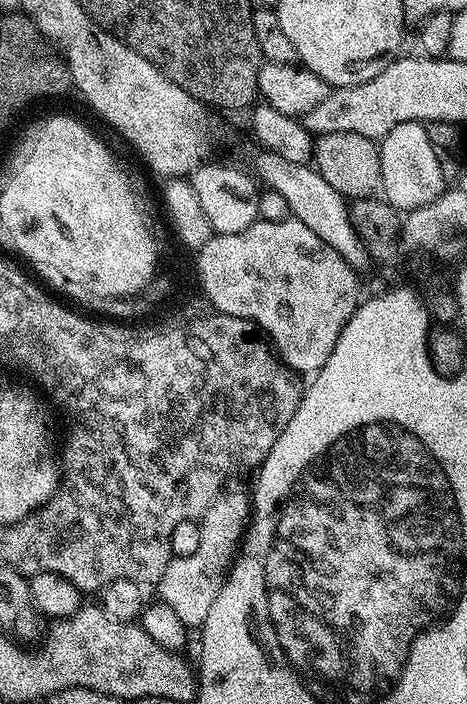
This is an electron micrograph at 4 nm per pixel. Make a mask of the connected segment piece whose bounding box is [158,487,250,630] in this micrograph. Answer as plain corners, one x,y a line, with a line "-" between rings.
231,488
221,491
203,516
199,517
198,550
194,550
194,554
189,556
173,556
158,585
159,603
170,606
170,610
178,614
180,621
192,630
199,629
206,614
210,614
210,606
214,606
214,598
218,598
218,590
222,590
250,523
249,493
240,488

